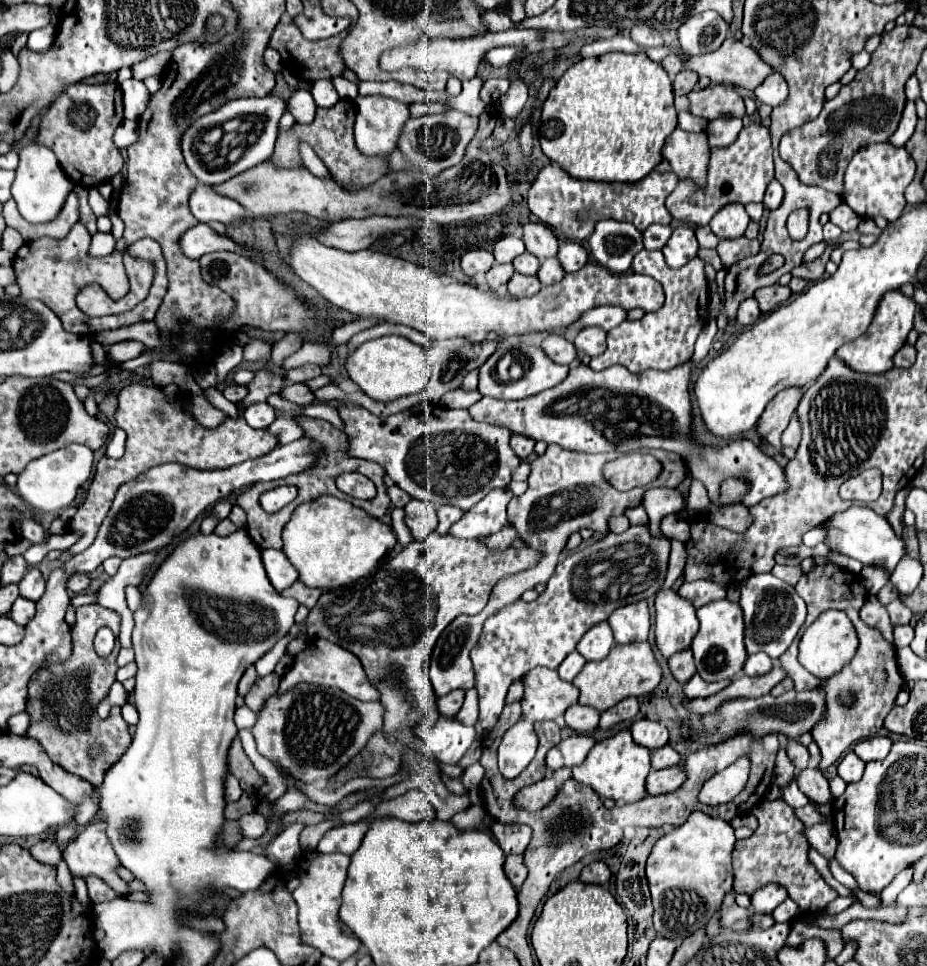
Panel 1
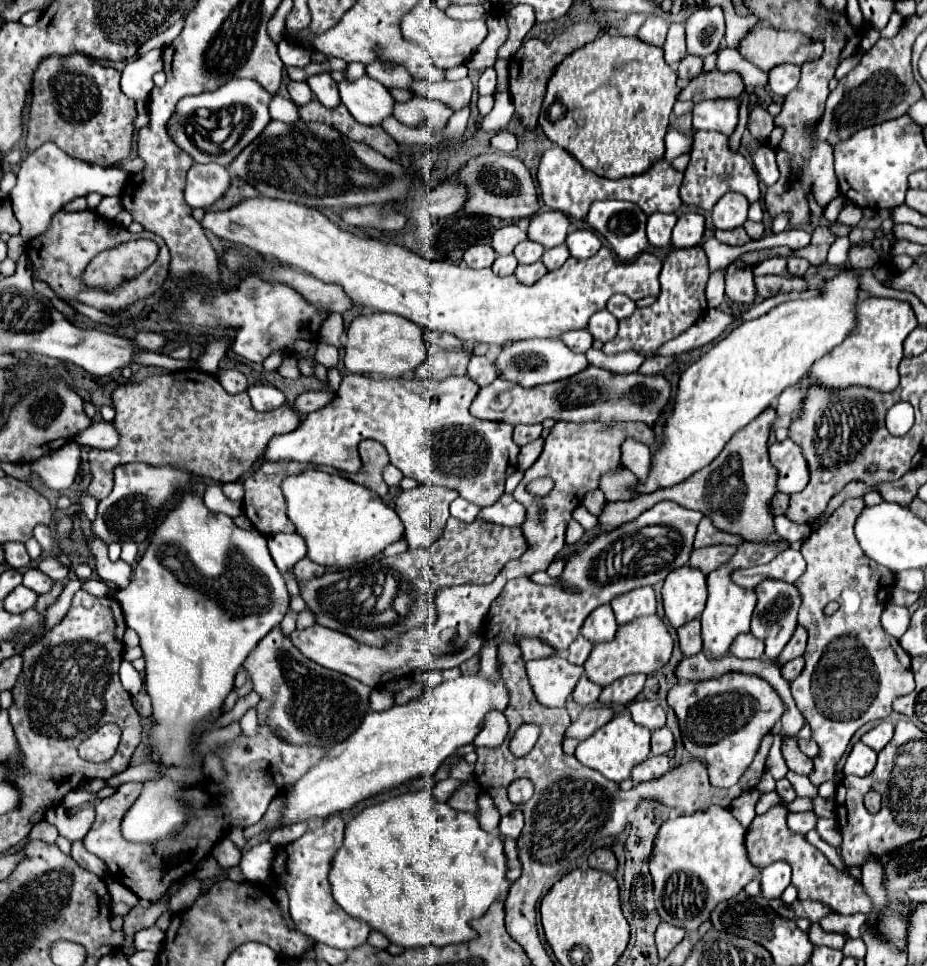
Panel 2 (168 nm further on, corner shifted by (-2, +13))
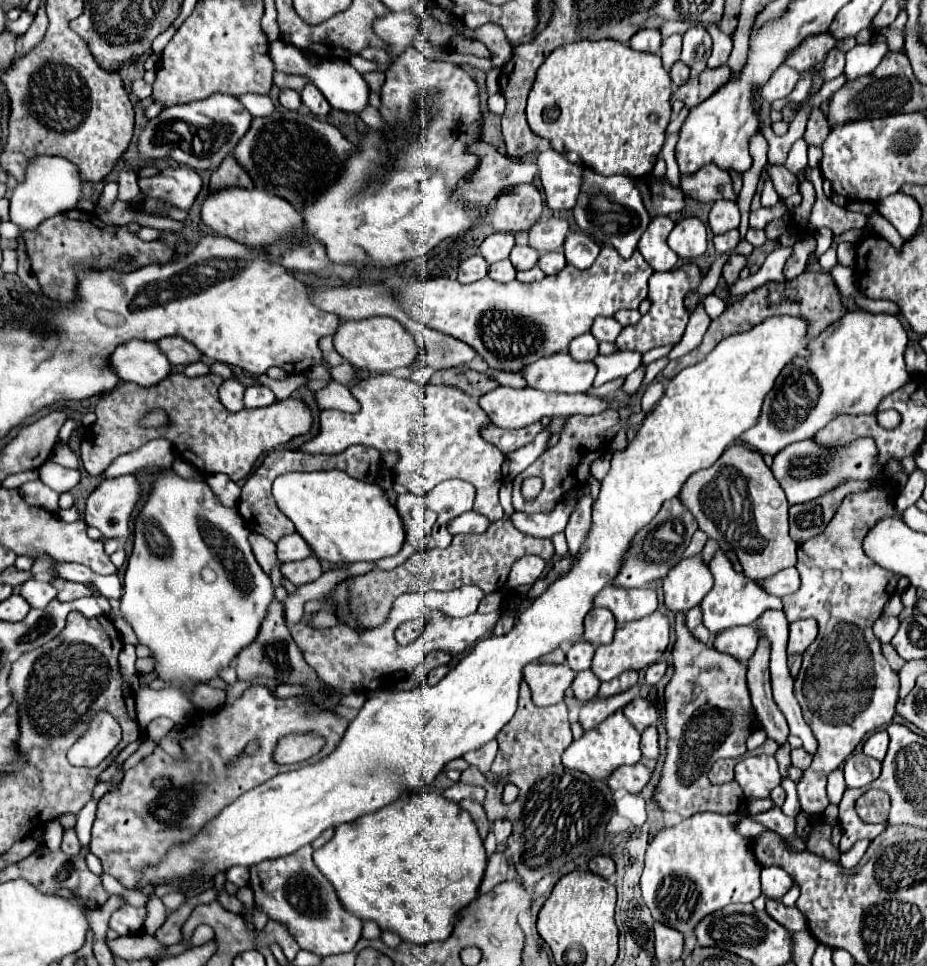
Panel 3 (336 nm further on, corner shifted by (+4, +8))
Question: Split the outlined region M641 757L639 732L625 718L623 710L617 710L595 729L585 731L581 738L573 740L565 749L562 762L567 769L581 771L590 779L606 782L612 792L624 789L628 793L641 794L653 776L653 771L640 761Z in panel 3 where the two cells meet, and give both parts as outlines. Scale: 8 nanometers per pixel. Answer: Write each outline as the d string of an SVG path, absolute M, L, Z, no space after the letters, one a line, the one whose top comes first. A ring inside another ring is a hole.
M617 710L595 729L585 731L581 738L573 740L571 745L565 749L562 762L567 769L581 771L590 779L607 782L615 769L626 765L635 765L641 760L641 757L639 732L625 718L623 710Z
M638 761L635 765L626 765L615 769L606 783L612 792L624 789L628 793L641 794L645 785L651 780L651 776L653 776L653 771Z

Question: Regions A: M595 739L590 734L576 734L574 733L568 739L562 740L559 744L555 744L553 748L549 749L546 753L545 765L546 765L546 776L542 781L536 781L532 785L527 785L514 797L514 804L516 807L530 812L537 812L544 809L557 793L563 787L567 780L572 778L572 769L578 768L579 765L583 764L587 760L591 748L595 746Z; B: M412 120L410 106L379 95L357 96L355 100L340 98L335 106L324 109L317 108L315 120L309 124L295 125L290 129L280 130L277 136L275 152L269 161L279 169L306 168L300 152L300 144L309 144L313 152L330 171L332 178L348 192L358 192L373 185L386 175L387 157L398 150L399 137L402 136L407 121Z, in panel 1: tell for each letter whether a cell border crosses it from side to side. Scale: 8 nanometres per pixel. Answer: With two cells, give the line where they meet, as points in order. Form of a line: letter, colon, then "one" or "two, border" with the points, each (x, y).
A: two, border (571, 770), (567, 767), (562, 767), (550, 777), (545, 777)
B: two, border (354, 100), (356, 112), (353, 140), (356, 148), (364, 154), (386, 158)

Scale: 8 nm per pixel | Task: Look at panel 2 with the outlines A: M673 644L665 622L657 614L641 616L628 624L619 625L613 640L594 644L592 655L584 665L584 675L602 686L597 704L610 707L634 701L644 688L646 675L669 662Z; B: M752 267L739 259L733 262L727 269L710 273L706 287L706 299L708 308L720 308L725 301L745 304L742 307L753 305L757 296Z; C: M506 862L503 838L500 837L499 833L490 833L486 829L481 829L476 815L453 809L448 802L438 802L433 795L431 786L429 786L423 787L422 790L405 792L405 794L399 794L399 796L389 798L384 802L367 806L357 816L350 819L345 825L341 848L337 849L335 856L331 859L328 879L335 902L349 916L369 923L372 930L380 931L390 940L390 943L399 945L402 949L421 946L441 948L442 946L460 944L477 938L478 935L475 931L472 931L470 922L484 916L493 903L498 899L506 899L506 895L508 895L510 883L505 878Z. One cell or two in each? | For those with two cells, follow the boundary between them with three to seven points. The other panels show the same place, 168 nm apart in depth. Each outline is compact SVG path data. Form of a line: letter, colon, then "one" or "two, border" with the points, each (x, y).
A: two, border (646, 674), (639, 672), (628, 673), (602, 687)
B: two, border (725, 269), (723, 278), (724, 293), (727, 299)
C: one

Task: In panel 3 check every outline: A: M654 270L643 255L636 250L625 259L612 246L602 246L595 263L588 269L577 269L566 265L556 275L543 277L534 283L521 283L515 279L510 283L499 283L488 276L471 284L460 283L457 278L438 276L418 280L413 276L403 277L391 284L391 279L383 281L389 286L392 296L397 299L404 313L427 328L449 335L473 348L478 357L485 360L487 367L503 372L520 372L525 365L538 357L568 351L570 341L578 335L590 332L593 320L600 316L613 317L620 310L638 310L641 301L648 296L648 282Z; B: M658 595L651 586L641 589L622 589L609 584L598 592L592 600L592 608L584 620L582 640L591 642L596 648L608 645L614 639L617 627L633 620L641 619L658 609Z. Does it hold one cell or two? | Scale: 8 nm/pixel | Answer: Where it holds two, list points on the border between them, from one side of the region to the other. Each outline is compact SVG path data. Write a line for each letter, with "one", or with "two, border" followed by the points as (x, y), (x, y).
A: one
B: two, border (592, 608), (605, 607), (613, 615), (617, 626)

